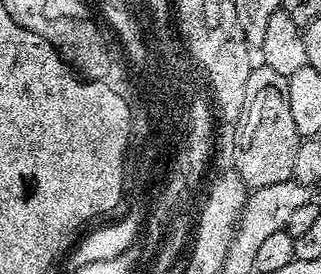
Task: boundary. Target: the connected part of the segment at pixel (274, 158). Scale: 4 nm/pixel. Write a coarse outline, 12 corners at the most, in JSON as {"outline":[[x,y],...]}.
{"outline":[[253,66],[232,151],[249,189],[292,178],[288,76]]}

